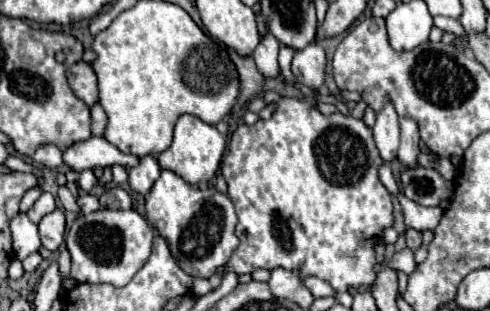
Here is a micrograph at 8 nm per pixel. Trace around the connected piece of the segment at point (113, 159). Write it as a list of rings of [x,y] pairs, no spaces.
[[[92,136],[92,138],[88,138],[84,142],[76,142],[68,150],[64,150],[64,162],[70,170],[84,172],[84,170],[113,165],[134,167],[138,165],[140,158],[120,152],[106,138]]]

